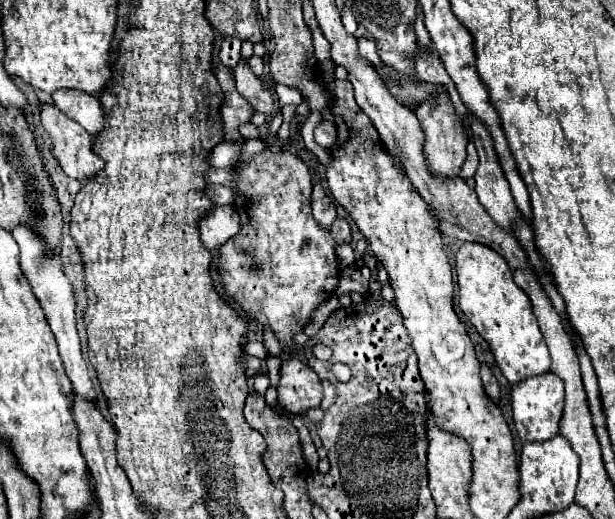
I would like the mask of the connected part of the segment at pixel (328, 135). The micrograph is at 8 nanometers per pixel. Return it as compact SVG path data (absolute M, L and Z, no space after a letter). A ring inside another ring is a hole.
M321 121L317 127L315 127L315 141L325 147L325 149L331 149L337 141L337 129L335 125L327 123L327 121Z

